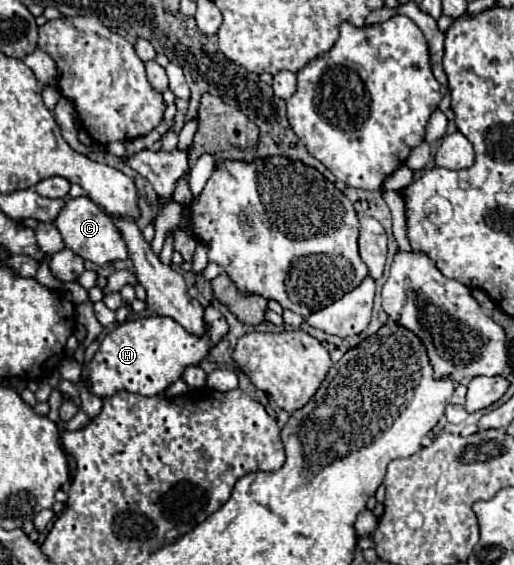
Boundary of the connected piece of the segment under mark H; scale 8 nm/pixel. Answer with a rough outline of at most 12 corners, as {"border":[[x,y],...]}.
{"border":[[149,316],[119,324],[85,370],[101,398],[161,394],[206,359],[229,326],[187,334]]}

